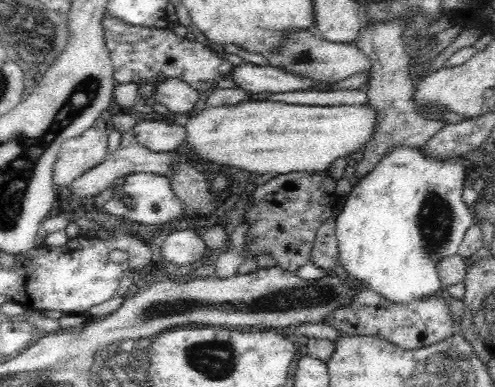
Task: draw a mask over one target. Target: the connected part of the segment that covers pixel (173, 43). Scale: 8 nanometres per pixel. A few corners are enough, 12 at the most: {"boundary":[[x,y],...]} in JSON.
{"boundary":[[103,17],[118,83],[156,75],[208,91],[233,65],[172,30]]}

